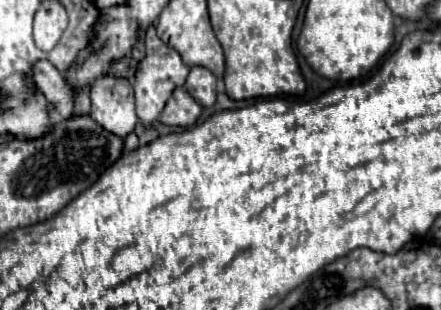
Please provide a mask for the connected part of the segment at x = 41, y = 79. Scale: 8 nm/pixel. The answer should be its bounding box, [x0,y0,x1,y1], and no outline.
[32,60,74,118]

